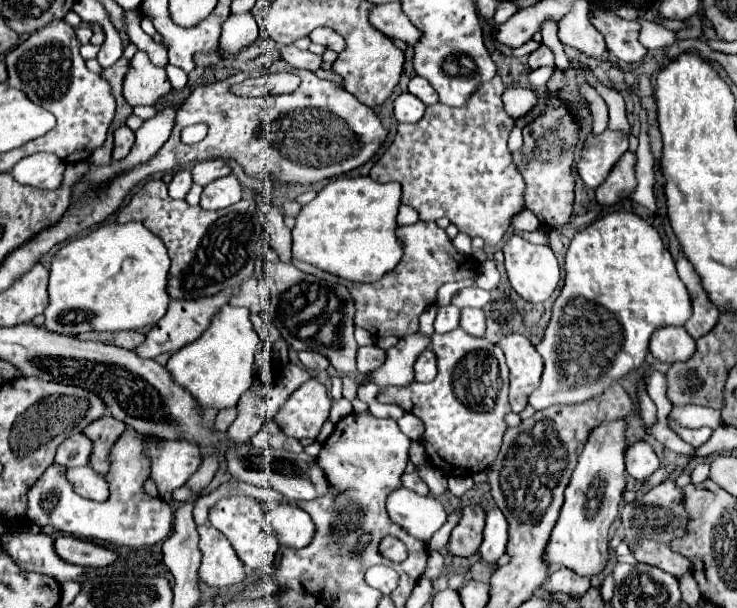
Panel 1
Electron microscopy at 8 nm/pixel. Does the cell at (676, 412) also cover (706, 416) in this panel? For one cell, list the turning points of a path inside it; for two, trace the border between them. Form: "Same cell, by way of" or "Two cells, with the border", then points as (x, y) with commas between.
Same cell, by way of (691, 416)

